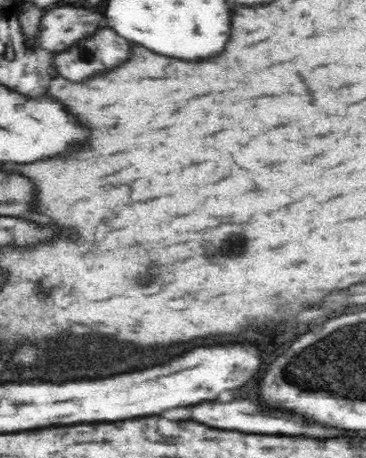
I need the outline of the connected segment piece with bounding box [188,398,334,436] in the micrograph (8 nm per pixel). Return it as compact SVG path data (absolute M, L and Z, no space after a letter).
M234 398L228 402L210 402L210 400L202 400L198 404L188 406L188 420L196 420L202 424L208 424L212 428L222 428L222 430L242 430L242 432L260 432L260 434L322 434L322 436L330 436L330 428L322 428L322 426L300 426L296 418L292 416L284 416L284 414L262 414L256 410L256 406L246 400L246 398Z

